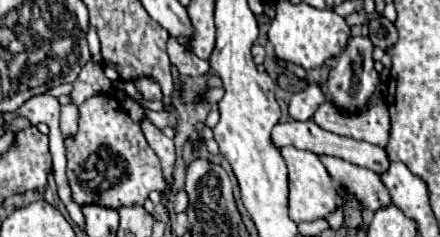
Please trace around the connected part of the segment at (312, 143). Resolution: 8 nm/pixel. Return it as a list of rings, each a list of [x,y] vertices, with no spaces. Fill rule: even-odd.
[[[294,120],[292,122],[280,122],[272,130],[272,140],[278,148],[296,146],[296,148],[302,148],[302,150],[310,150],[314,154],[336,156],[336,158],[342,158],[342,160],[352,162],[356,166],[370,168],[374,172],[384,172],[384,168],[388,168],[388,154],[380,146],[374,146],[374,144],[368,144],[368,142],[358,142],[358,140],[352,140],[352,138],[346,138],[346,136],[336,136],[332,132],[322,130],[312,120],[308,120],[308,122],[294,122]]]

